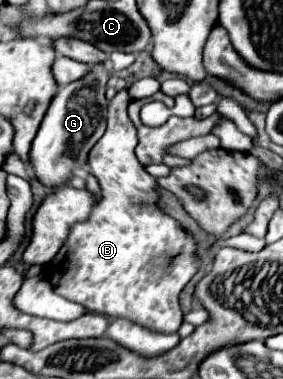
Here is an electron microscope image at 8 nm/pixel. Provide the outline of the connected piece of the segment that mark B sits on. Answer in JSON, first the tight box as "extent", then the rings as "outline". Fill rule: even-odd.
{"extent":[46,90,200,334],"outline":[[[126,90],[118,92],[110,100],[108,128],[88,156],[88,166],[90,166],[88,172],[98,178],[102,188],[102,200],[92,210],[88,220],[78,222],[70,228],[68,238],[62,244],[60,252],[46,266],[46,276],[54,292],[78,304],[86,304],[86,308],[90,308],[92,312],[130,318],[136,324],[170,334],[176,332],[182,324],[182,310],[178,304],[178,296],[200,268],[200,258],[196,256],[198,240],[190,230],[186,230],[176,218],[172,218],[158,204],[158,180],[144,170],[144,166],[138,162],[134,154],[138,136],[132,120],[126,114],[128,102],[130,96]]]}

